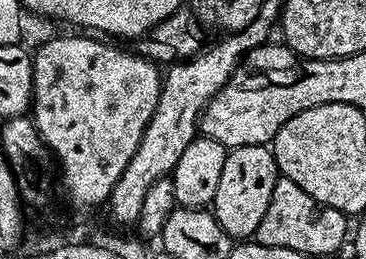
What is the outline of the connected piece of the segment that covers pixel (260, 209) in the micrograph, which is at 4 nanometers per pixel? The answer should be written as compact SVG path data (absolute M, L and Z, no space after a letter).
M246 145L230 150L213 202L213 212L219 226L233 239L254 238L257 227L261 227L261 219L265 219L269 199L273 199L273 187L280 176L275 154L267 145Z

